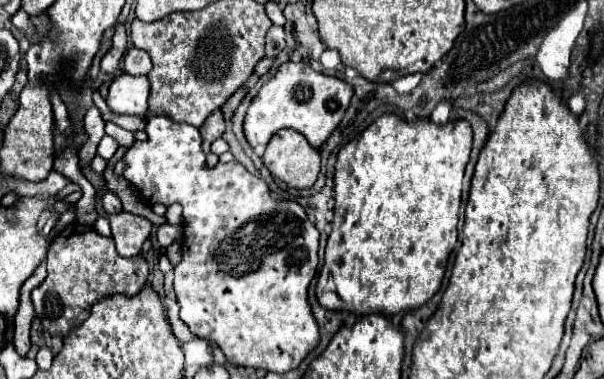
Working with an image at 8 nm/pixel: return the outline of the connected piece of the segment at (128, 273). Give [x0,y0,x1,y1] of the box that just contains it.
[32,224,148,336]

